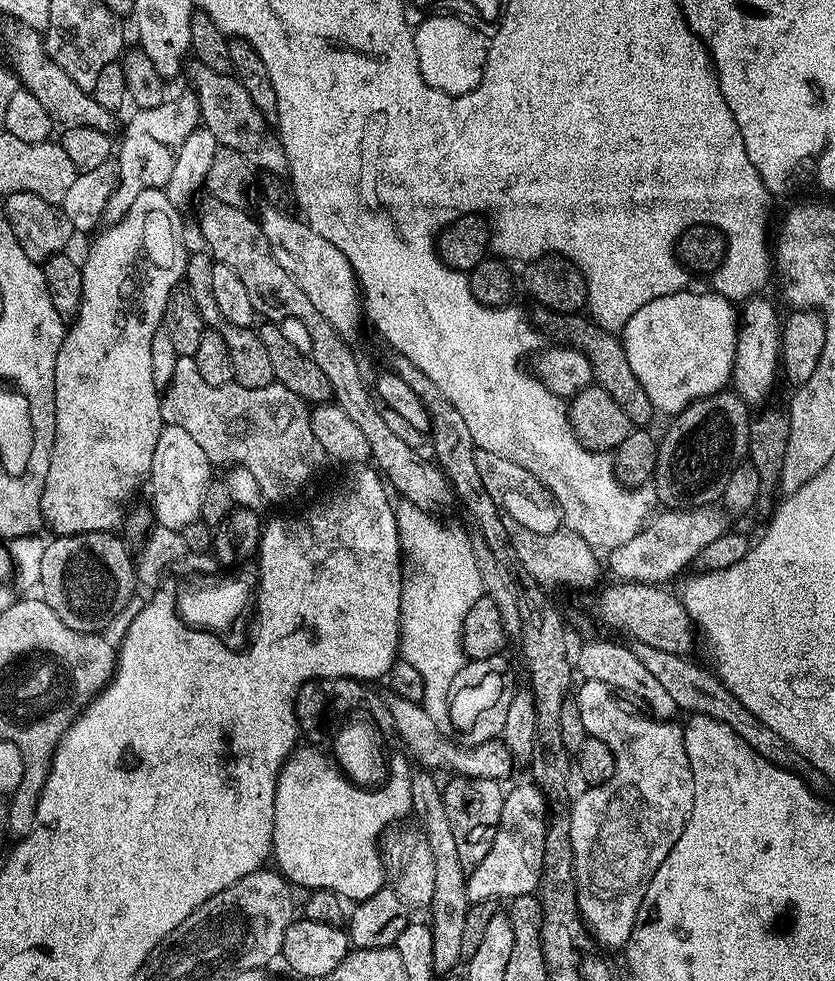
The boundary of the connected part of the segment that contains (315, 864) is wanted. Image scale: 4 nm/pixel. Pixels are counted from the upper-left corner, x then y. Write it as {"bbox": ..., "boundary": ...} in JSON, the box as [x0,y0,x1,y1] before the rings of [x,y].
{"bbox":[272,747,413,902],"boundary":[[[297,747],[280,771],[274,794],[272,856],[274,861],[276,860],[275,867],[285,880],[296,886],[301,884],[304,890],[325,888],[337,892],[348,902],[370,898],[370,894],[385,887],[384,862],[378,845],[384,835],[384,829],[390,824],[403,821],[403,816],[409,815],[412,806],[410,782],[413,769],[408,768],[409,757],[401,755],[394,757],[393,760],[391,757],[386,783],[375,790],[369,790],[349,780],[340,768],[331,759],[328,761],[318,749]]]}

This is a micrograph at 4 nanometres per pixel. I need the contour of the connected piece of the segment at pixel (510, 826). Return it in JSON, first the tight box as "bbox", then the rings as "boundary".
{"bbox":[468,783,548,903],"boundary":[[[535,783],[520,784],[517,788],[508,788],[502,802],[502,818],[494,834],[494,846],[490,846],[490,854],[478,862],[473,872],[468,873],[468,899],[471,903],[497,900],[500,902],[511,901],[514,896],[530,896],[539,889],[540,873],[544,867],[544,839],[548,833],[546,819],[546,797]]]}

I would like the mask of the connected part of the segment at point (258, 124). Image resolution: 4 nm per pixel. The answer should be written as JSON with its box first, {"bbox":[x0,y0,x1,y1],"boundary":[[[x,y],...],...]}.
{"bbox":[186,60,287,175],"boundary":[[[195,60],[186,68],[192,84],[191,91],[199,104],[201,123],[221,144],[221,147],[241,154],[249,167],[281,175],[287,169],[284,147],[279,137],[268,130],[266,118],[256,106],[247,88],[231,73],[211,70]]]}

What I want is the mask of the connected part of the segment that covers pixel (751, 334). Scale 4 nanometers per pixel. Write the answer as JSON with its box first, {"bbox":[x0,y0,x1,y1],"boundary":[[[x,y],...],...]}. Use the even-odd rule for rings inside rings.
{"bbox":[731,294,780,406],"boundary":[[[757,294],[745,301],[738,312],[738,324],[736,329],[736,348],[733,350],[732,379],[731,387],[737,396],[741,396],[744,403],[749,406],[755,404],[763,405],[768,395],[772,392],[772,387],[778,380],[778,361],[780,358],[780,327],[778,316],[776,320],[776,310],[768,300],[763,300],[763,295]]]}

